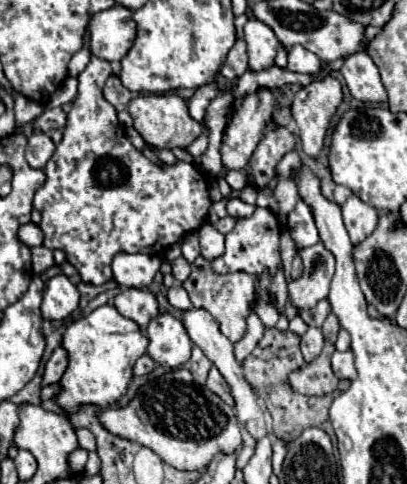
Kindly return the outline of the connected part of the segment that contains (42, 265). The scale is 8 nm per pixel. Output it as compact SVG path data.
M45 245L31 247L31 257L33 257L33 273L35 273L35 275L39 275L39 273L43 273L45 269L49 269L51 265L55 265L51 249L47 249Z

